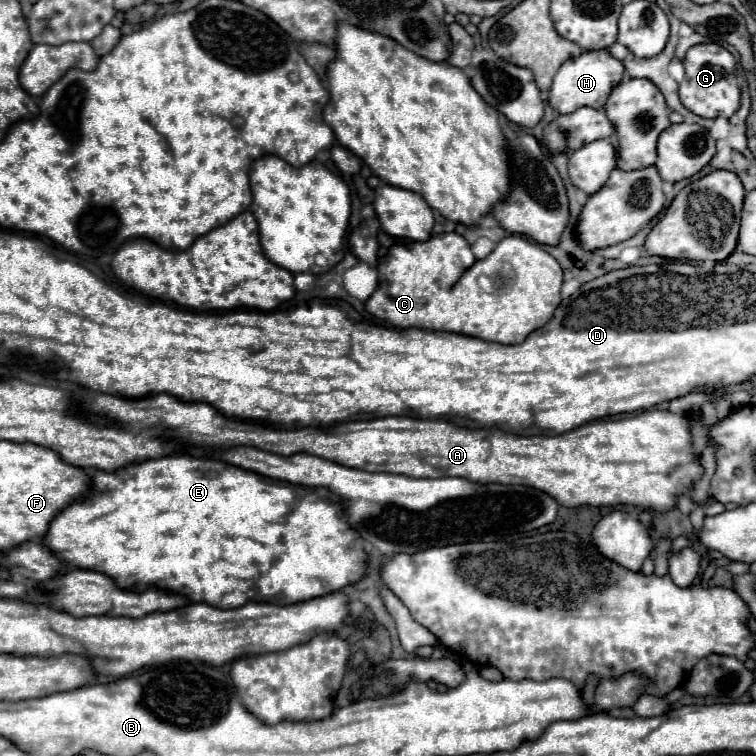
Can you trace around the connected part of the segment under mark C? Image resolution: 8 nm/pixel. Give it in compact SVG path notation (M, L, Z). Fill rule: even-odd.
M457 232L431 236L425 242L393 244L389 248L387 256L377 266L381 284L378 284L377 290L365 302L365 308L373 316L387 320L395 328L443 330L443 332L455 332L455 334L473 336L473 338L499 342L499 344L521 344L527 338L527 334L531 334L533 330L537 330L549 322L549 318L553 316L555 308L561 302L559 290L561 290L561 282L563 282L563 270L557 264L557 260L551 254L547 254L541 246L531 244L529 240L519 238L519 236L507 236L495 246L495 250L487 258L477 260L475 264L473 262L475 262L475 256L471 252L469 242ZM509 276L517 276L513 286L509 286Z

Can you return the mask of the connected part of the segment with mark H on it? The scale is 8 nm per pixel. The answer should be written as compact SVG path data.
M593 50L593 52L583 52L579 58L567 60L559 72L553 78L553 86L549 90L549 106L557 110L559 114L571 114L577 108L589 106L603 110L609 92L621 82L625 74L623 62L613 58L607 50Z

